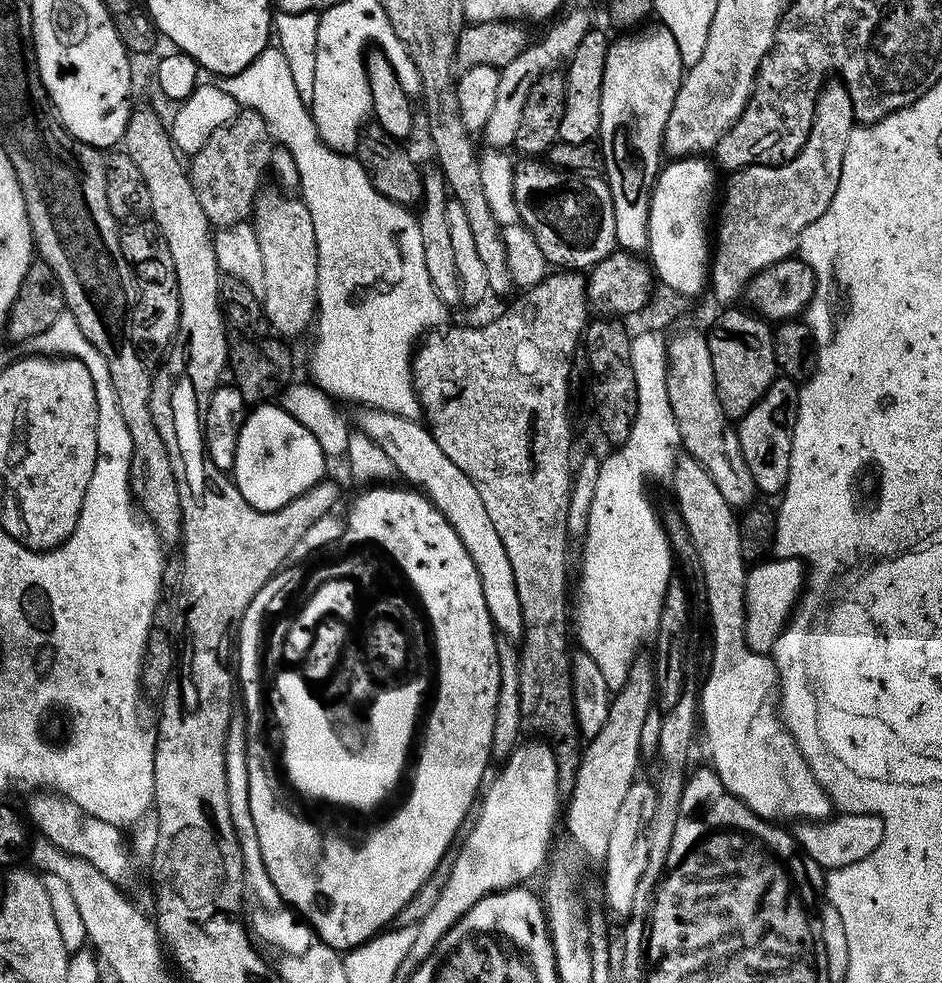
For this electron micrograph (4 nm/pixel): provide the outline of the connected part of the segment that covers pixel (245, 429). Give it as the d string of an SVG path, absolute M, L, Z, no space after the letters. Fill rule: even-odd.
M279 403L258 404L249 412L252 413L243 417L237 434L237 452L230 476L250 506L263 512L273 512L325 479L326 455L314 434Z

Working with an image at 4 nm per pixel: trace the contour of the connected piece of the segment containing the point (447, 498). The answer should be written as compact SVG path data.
M369 407L360 416L359 431L367 434L390 458L397 473L405 476L409 485L415 486L435 504L438 511L454 526L458 538L462 538L462 546L466 546L466 554L474 562L474 570L478 570L478 578L482 582L482 594L486 598L486 606L490 610L490 618L501 637L509 636L512 642L519 641L524 635L522 622L522 602L518 602L518 586L514 586L514 570L510 570L510 558L506 558L506 546L502 546L502 538L494 531L490 522L490 514L486 514L486 506L482 506L482 497L474 490L474 482L442 454L438 442L434 442L432 433L419 419L408 420L404 416L395 416L379 408Z

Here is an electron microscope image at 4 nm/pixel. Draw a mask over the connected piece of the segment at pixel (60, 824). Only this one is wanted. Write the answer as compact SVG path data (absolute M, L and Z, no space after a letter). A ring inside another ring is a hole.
M48 792L33 793L26 804L26 816L29 823L37 827L39 835L50 838L56 846L90 862L94 870L102 870L110 882L114 882L121 890L128 887L136 880L136 864L128 853L128 844L119 827L110 822L102 822L102 818L94 818L86 814L78 806L68 803L65 796Z

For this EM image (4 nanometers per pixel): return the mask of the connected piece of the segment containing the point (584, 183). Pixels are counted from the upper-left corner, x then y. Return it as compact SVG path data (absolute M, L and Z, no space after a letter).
M524 158L521 159L521 164L515 165L512 173L512 180L510 185L510 200L516 203L516 212L519 223L527 226L534 234L534 238L538 242L538 247L542 249L542 254L547 258L549 265L555 266L560 270L591 270L596 264L606 259L612 252L617 251L618 245L616 242L616 231L614 230L614 202L610 198L610 186L603 175L596 174L591 176L588 172L563 172L560 168L555 168L552 164L543 164L543 159L540 158Z

